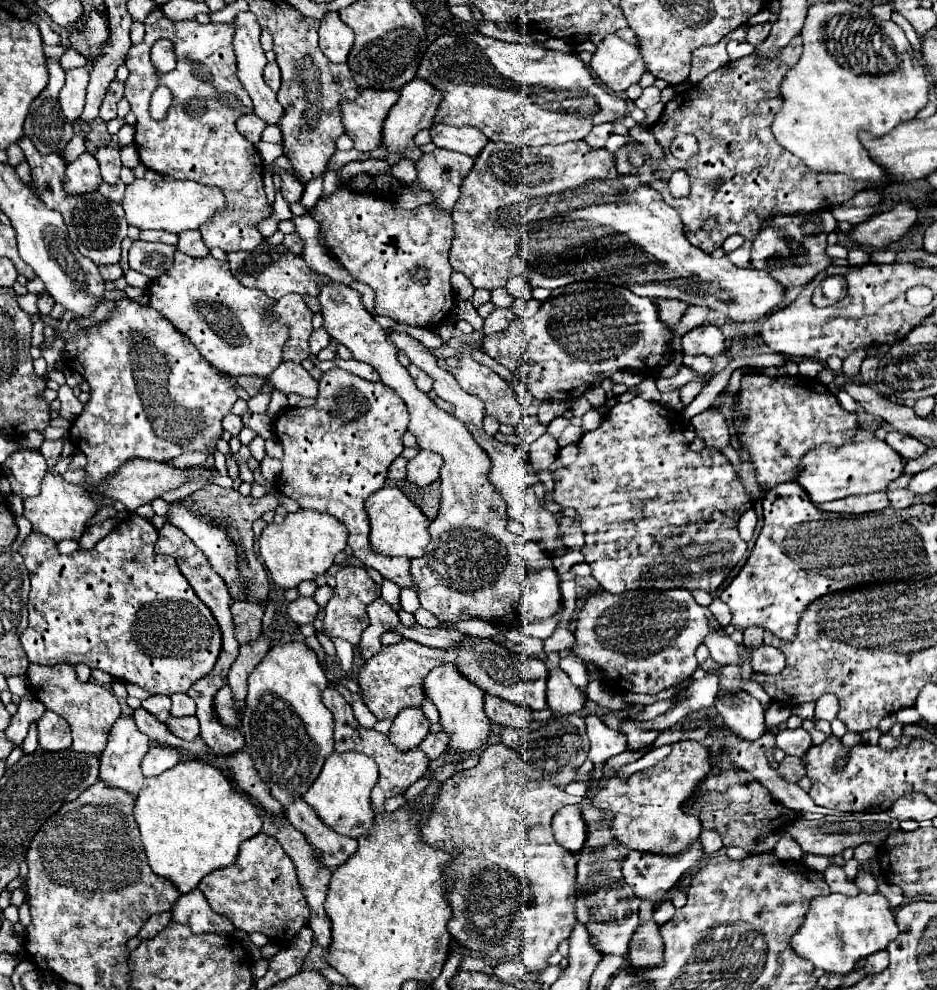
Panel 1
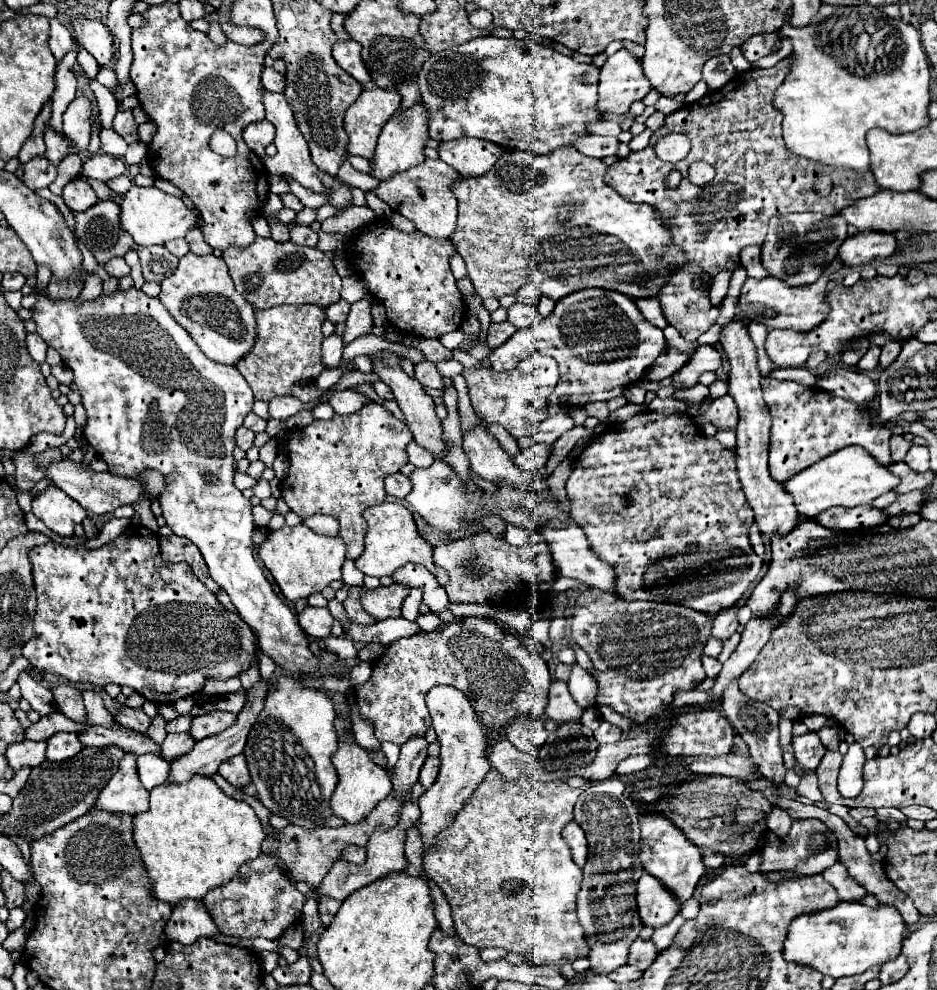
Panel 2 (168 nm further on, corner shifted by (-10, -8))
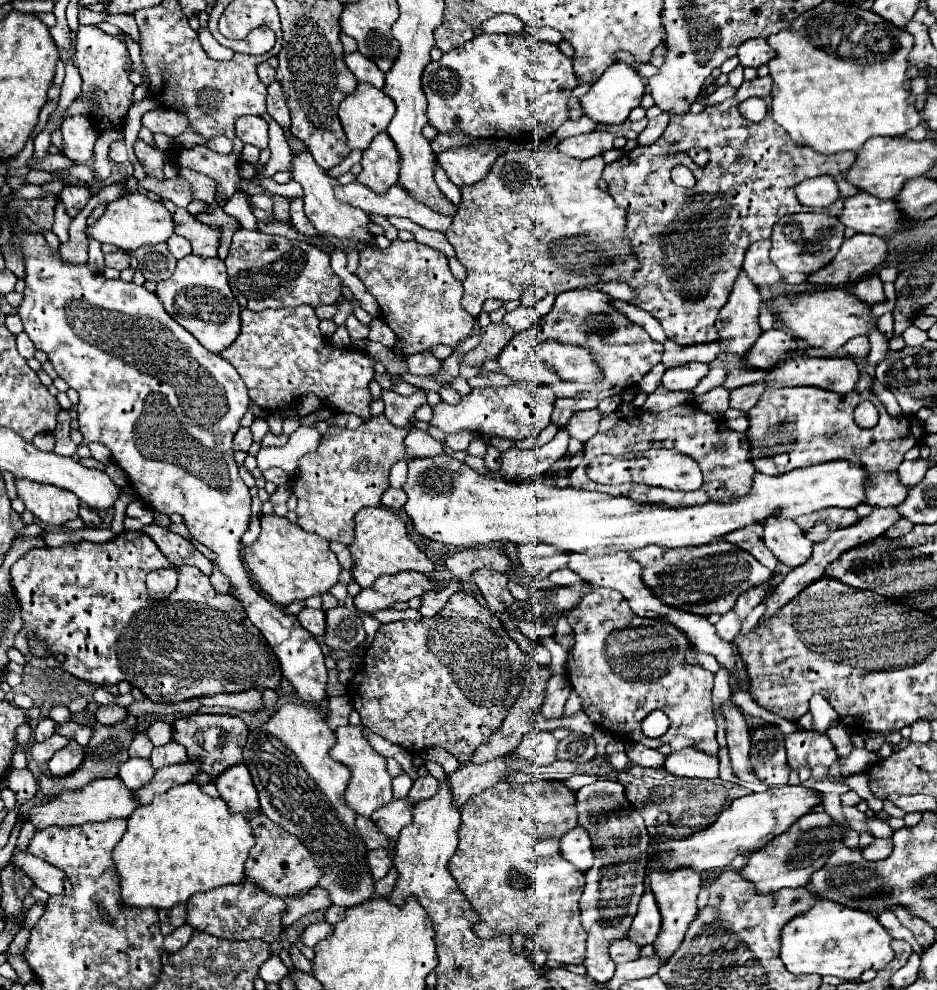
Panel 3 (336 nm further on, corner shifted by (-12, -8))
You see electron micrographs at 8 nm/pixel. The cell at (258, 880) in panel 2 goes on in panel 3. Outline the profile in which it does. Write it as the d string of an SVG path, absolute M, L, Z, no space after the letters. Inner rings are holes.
M251 882L223 886L199 896L191 896L191 900L187 900L187 924L191 924L191 928L195 930L207 932L217 938L237 938L237 940L259 938L265 942L279 940L283 932L281 926L283 912L285 912L285 900L261 892L261 888L257 888Z

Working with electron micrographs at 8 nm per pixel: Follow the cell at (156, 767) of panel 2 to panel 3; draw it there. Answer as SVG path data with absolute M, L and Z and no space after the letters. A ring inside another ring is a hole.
M129 758L117 770L119 780L123 780L123 784L129 790L139 790L143 784L147 784L153 778L153 774L155 774L155 770L153 770L149 758Z

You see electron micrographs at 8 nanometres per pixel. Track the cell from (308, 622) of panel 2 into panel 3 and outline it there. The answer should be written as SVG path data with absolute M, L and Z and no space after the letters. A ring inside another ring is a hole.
M303 608L297 614L297 620L301 622L301 626L311 632L313 636L323 636L325 632L325 612L323 610L315 610L315 608Z

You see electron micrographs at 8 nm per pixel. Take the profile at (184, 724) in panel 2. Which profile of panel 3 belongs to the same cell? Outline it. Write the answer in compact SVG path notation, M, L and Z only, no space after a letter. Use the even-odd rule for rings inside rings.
M157 720L157 722L153 722L153 724L145 730L145 734L147 734L149 740L153 742L153 746L163 746L163 744L171 742L171 724Z

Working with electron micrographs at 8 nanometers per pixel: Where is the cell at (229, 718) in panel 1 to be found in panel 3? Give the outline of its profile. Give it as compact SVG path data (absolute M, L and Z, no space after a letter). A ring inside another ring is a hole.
M191 714L175 720L173 724L173 742L185 746L189 760L199 760L201 772L205 772L211 780L215 780L227 768L243 762L243 746L249 736L245 722L237 716L223 714Z

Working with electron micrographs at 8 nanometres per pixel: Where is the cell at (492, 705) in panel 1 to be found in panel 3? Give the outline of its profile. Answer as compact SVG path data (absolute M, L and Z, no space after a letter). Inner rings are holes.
M531 730L531 732L527 732L527 736L523 736L523 740L515 752L535 766L549 766L557 760L557 756L555 756L557 740L553 738L551 732Z

